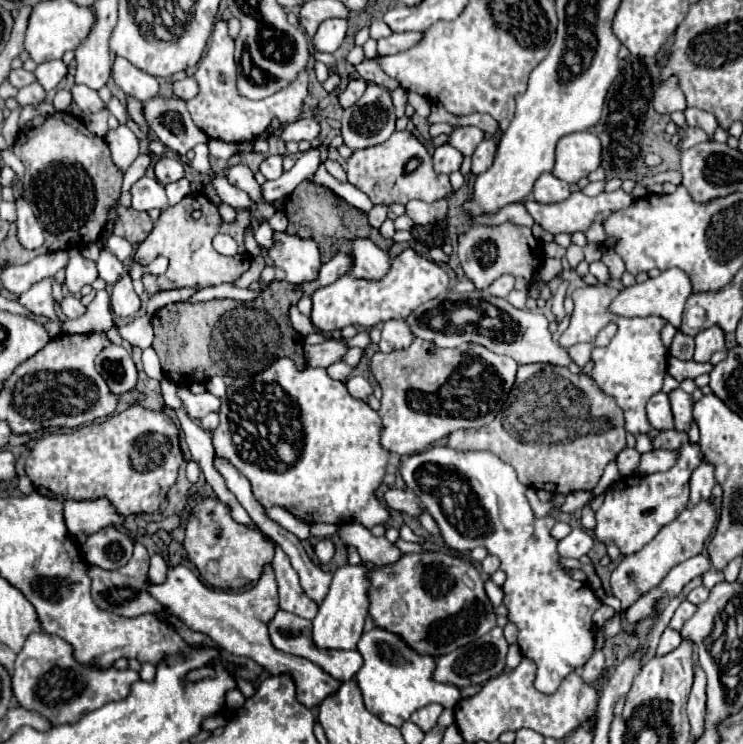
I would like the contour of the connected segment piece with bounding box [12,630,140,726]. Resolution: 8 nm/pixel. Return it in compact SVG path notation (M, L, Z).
M44 630L32 632L22 650L16 656L16 668L12 678L12 690L18 704L44 714L54 726L74 724L84 714L102 708L108 702L124 700L130 694L130 686L138 682L140 676L134 670L98 670L78 664L70 652L70 646Z

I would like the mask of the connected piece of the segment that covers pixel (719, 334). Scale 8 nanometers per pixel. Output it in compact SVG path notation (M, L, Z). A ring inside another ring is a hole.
M708 328L702 330L696 336L696 350L694 350L694 362L708 362L710 356L718 350L724 350L724 332L720 328Z

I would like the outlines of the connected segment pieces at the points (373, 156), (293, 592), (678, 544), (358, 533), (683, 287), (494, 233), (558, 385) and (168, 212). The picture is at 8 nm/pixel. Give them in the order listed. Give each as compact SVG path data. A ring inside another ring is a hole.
M394 132L384 144L356 150L346 166L348 182L370 196L374 204L406 204L412 198L434 202L452 192L450 184L438 184L438 174L432 170L432 156L408 132Z
M274 544L274 574L278 580L278 592L280 592L280 608L294 612L298 616L316 616L318 606L302 592L302 586L298 582L298 572L292 568L288 556L284 550Z
M708 500L706 504L696 504L694 508L686 508L684 512L680 512L678 518L672 520L670 524L666 524L642 550L634 552L630 556L624 556L624 560L616 566L616 570L612 572L612 578L610 578L612 594L622 602L622 608L626 610L642 594L656 588L674 566L700 554L704 550L706 538L710 536L710 532L714 528L714 522L716 522L716 512L714 512L712 502Z
M344 524L338 528L338 536L346 546L358 550L360 558L368 564L390 564L402 556L402 552L386 540L386 536L376 538L362 524Z
M670 268L670 270L660 272L656 278L648 278L642 284L634 284L630 288L624 288L618 294L618 298L610 304L610 312L618 314L618 316L626 316L626 318L660 316L660 318L668 320L674 328L680 328L682 310L684 310L684 304L686 304L688 296L692 296L690 276L686 272L682 272L680 268Z
M504 222L500 226L482 226L474 224L464 234L458 236L458 258L464 274L470 282L474 282L476 290L488 288L502 274L532 278L538 266L542 264L540 242L532 236L530 228L516 226L512 222Z
M520 364L516 382L510 390L510 396L498 416L482 426L470 430L456 430L450 434L450 448L454 450L490 450L502 462L510 464L518 480L522 484L548 490L548 492L576 492L576 490L592 490L606 464L618 456L622 448L626 448L626 428L624 428L624 412L618 408L614 398L602 394L602 390L590 380L590 376L572 374L564 366L554 364Z
M190 194L182 202L178 202L176 206L166 208L160 214L158 222L154 224L148 238L138 246L138 250L134 254L134 262L142 264L142 266L148 266L156 256L166 256L170 262L164 276L156 276L152 284L148 284L148 282L144 284L146 292L156 294L160 290L174 290L174 288L200 290L206 286L218 286L224 282L238 280L250 268L250 258L248 258L246 248L244 248L244 230L250 222L252 222L250 212L240 212L234 222L224 222L218 208L204 194ZM194 210L202 212L202 216L198 220L192 218ZM220 232L234 236L234 240L238 242L238 254L236 256L226 258L226 256L220 256L212 248L212 238Z

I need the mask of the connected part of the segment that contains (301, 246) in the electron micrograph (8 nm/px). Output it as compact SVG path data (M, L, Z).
M286 232L276 234L276 246L268 250L274 266L286 270L286 280L292 284L314 282L322 266L320 252L314 240L298 240Z

